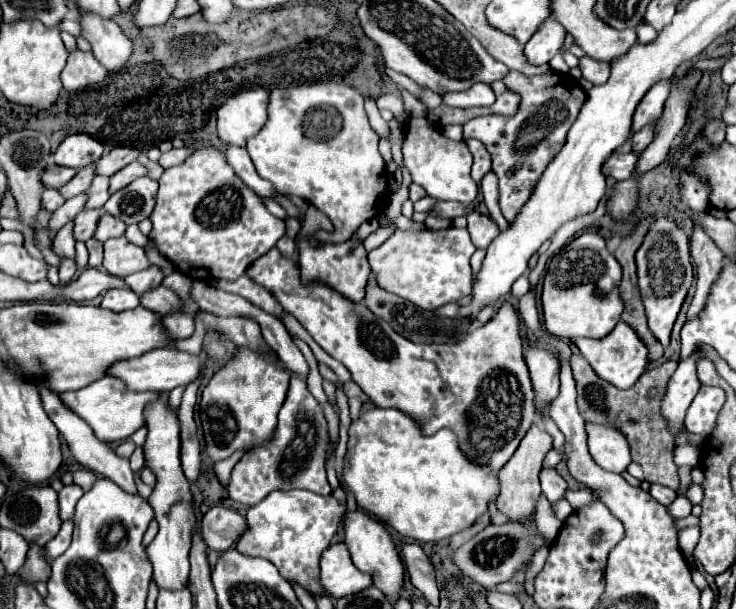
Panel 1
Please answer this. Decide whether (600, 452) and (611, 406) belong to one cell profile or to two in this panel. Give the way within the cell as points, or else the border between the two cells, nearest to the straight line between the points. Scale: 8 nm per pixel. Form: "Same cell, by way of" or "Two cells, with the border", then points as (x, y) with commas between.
Two cells, with the border (586, 423), (597, 423), (603, 426), (613, 427), (617, 430), (620, 430), (621, 434), (625, 435), (625, 438), (629, 443), (632, 461)

